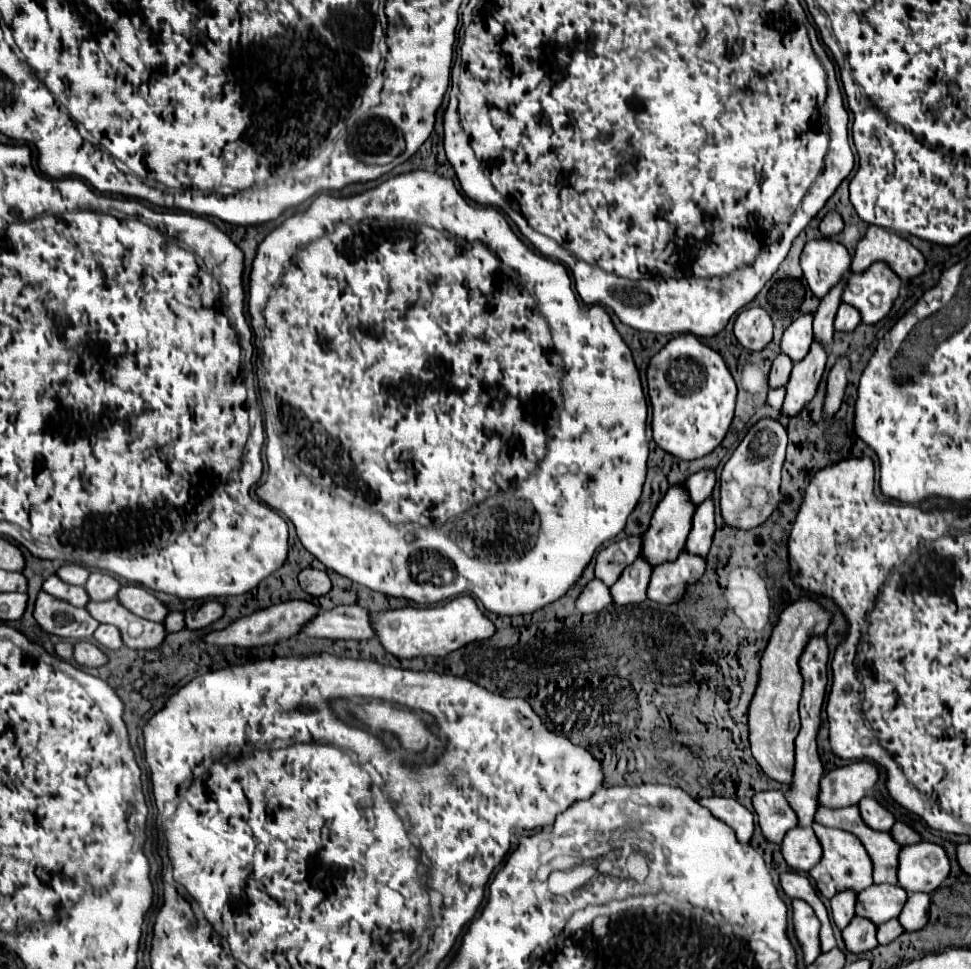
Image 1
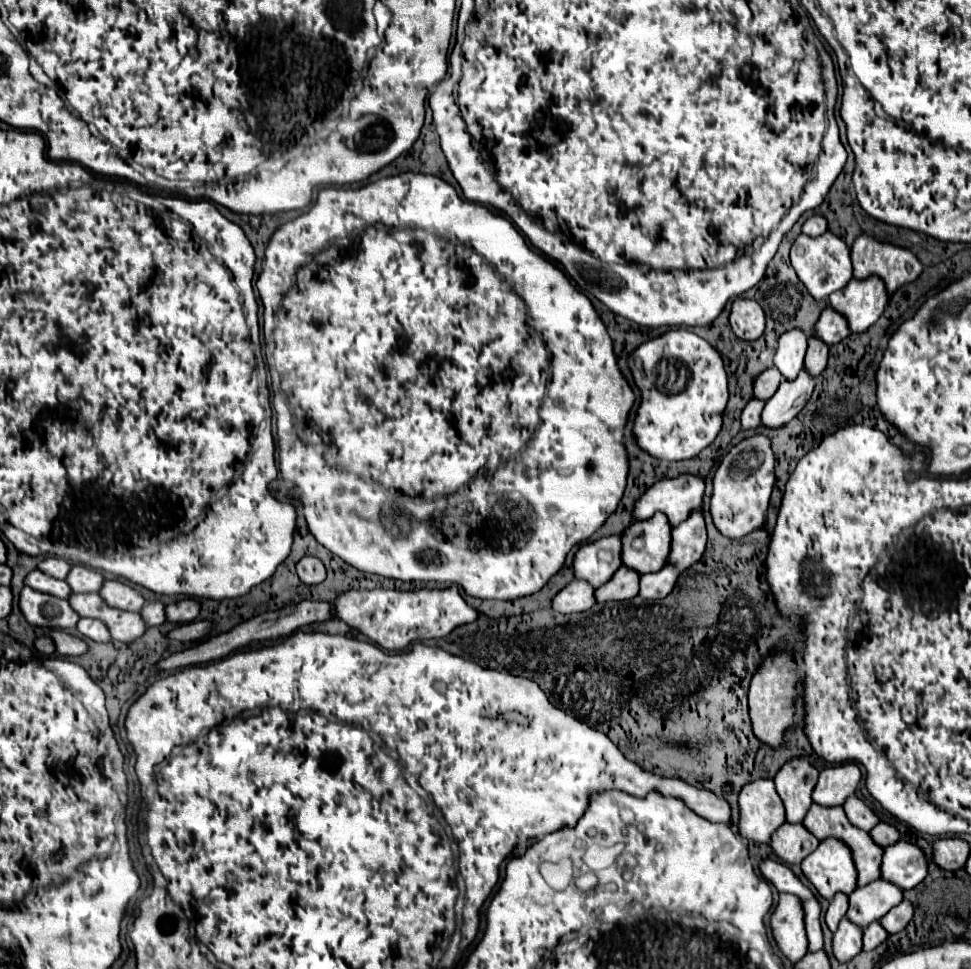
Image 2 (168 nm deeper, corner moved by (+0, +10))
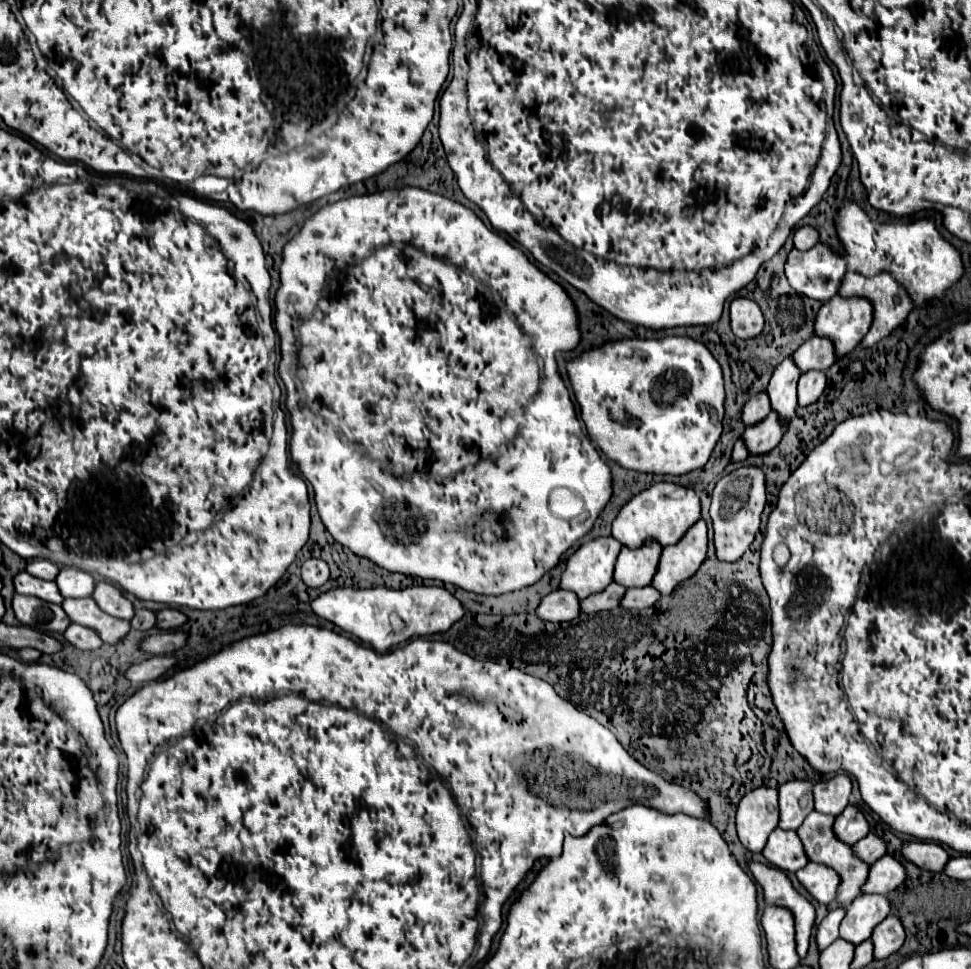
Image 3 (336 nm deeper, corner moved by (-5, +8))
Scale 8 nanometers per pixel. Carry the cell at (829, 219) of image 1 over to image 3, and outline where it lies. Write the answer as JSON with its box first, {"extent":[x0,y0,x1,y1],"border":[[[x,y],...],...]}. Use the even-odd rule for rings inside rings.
{"extent":[793,226,819,250],"border":[[[803,226],[803,228],[799,228],[799,230],[793,234],[793,246],[795,246],[797,250],[809,250],[809,248],[813,248],[817,242],[819,242],[819,234],[817,234],[817,230],[811,228],[811,226]]]}

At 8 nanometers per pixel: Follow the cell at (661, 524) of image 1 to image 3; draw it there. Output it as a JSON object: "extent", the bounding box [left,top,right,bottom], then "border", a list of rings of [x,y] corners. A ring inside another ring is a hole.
{"extent":[613,544,659,588],"border":[[[647,544],[647,548],[629,550],[623,548],[615,562],[613,582],[625,588],[641,588],[651,584],[651,576],[655,574],[659,562],[659,544]]]}

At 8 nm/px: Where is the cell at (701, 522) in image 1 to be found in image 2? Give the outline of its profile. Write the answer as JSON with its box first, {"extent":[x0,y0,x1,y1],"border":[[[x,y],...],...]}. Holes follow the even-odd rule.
{"extent":[670,510,706,570],"border":[[[700,510],[690,512],[690,516],[672,530],[672,550],[670,564],[676,564],[680,570],[690,568],[700,560],[706,548],[706,526]]]}

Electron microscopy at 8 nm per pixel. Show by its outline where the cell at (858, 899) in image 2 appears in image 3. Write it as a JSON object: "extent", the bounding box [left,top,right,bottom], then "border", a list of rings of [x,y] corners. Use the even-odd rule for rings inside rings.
{"extent":[839,896,891,946],"border":[[[857,896],[849,906],[843,922],[839,938],[851,942],[853,946],[871,938],[873,928],[887,918],[891,912],[891,904],[885,896]]]}

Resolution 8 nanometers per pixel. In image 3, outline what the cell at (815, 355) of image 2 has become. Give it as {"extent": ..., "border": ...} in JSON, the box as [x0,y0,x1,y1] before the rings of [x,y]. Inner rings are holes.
{"extent":[797,372,825,406],"border":[[[807,372],[807,376],[799,378],[799,390],[797,390],[797,404],[809,406],[817,402],[817,398],[825,390],[825,374],[823,372]]]}

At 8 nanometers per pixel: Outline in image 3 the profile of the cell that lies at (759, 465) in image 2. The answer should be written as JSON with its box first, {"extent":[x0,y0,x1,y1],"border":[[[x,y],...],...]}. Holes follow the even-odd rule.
{"extent":[711,468,765,562],"border":[[[737,468],[731,474],[723,476],[715,490],[711,502],[711,520],[713,520],[713,542],[715,556],[721,562],[739,560],[751,546],[755,534],[759,532],[761,512],[765,508],[765,476],[759,468]]]}

